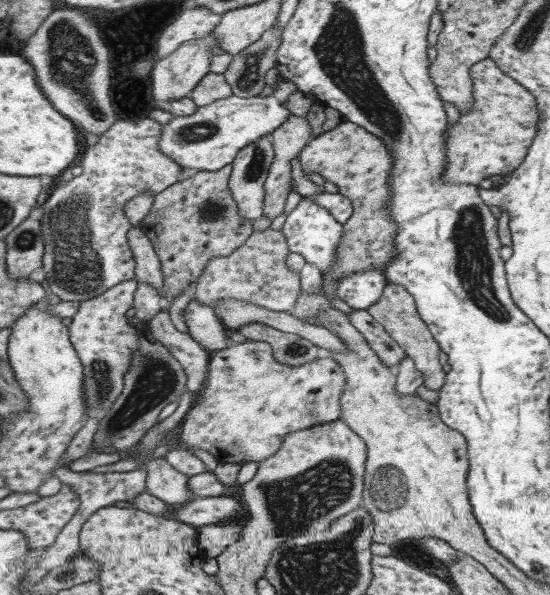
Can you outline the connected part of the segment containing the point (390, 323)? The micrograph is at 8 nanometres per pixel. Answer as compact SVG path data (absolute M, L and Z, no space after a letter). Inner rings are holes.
M387 283L381 298L367 311L370 312L378 324L384 327L386 333L396 341L396 344L404 350L407 356L412 358L418 372L421 372L421 376L424 378L423 385L428 390L439 390L440 386L444 384L445 376L440 360L438 360L438 354L441 350L425 321L421 319L420 314L417 312L416 302L410 296L410 293L402 289L401 285Z

